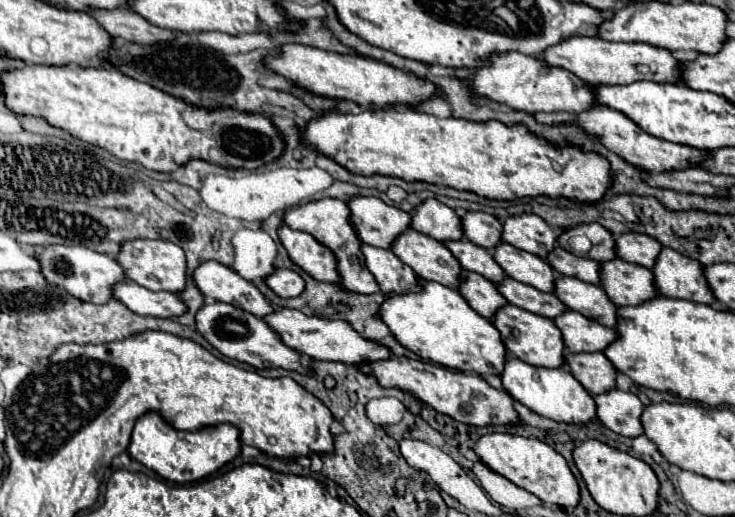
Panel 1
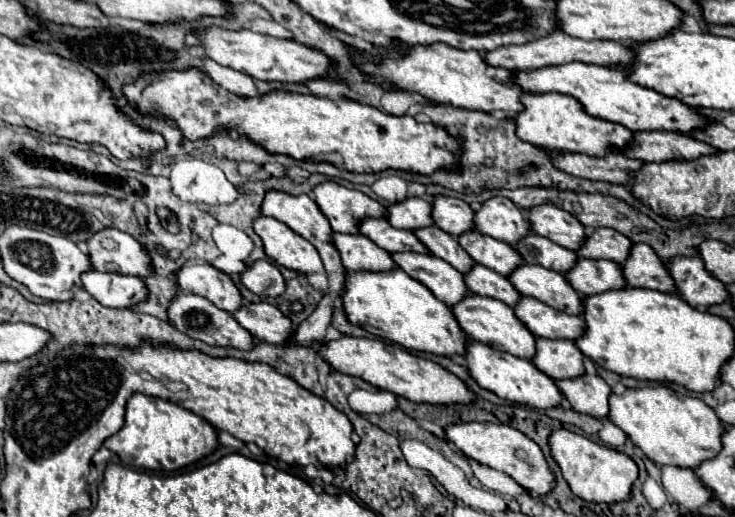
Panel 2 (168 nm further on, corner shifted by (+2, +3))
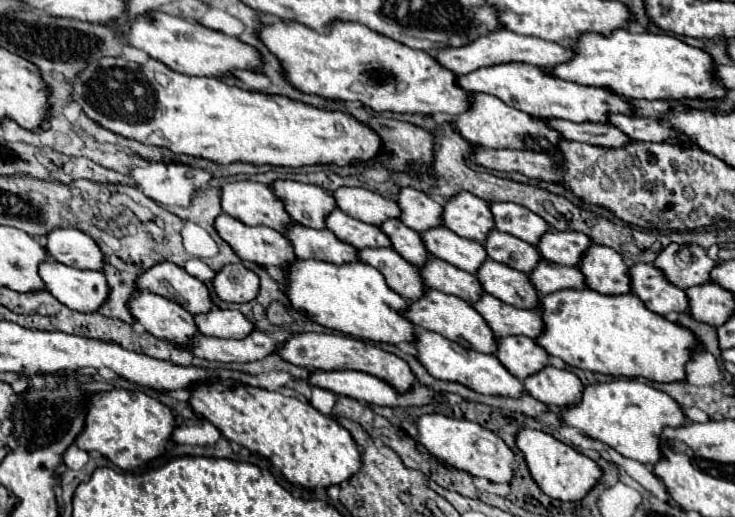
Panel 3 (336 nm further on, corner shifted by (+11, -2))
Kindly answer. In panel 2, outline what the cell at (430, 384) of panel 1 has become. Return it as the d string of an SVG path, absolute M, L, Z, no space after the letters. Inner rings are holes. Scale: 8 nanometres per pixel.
M341 336L337 340L321 342L317 348L319 356L337 368L343 374L363 378L365 382L389 390L397 396L403 396L413 402L429 402L429 404L469 404L475 400L475 394L451 372L443 370L439 364L415 356L401 348L399 344L393 346L393 342L385 344L385 340L377 338L353 338L353 336Z

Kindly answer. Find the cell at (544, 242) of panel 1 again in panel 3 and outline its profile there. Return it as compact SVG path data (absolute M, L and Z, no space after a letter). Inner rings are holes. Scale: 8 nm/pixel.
M460 193L444 205L444 227L464 239L484 243L494 229L494 217L484 199L472 193Z

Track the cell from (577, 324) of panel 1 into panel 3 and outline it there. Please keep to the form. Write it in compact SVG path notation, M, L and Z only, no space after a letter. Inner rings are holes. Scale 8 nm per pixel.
M488 293L478 303L474 303L474 309L478 309L480 315L488 321L496 337L526 335L536 339L540 337L540 333L544 333L544 321L538 311L516 309Z

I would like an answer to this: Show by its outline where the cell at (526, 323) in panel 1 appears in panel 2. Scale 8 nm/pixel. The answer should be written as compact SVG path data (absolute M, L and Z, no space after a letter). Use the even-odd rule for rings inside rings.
M467 294L463 300L453 304L451 310L453 310L455 320L461 326L461 330L467 336L471 336L473 340L477 340L481 344L487 344L491 348L497 348L501 352L509 352L509 354L519 356L519 358L527 358L527 360L533 358L535 336L525 328L525 324L521 320L517 320L511 306L507 306L505 302L485 298L485 296L477 296L477 294Z

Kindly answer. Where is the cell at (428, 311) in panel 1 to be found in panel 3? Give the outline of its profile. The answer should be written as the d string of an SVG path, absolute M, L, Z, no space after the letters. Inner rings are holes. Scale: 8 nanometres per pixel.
M296 259L288 273L286 293L294 309L306 313L312 321L374 343L414 343L416 331L412 321L404 317L408 301L388 287L384 275L364 263L334 265L316 259Z

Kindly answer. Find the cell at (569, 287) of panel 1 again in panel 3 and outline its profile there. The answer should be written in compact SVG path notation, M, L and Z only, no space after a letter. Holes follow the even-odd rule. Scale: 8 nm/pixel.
M486 259L476 277L480 279L488 295L494 295L500 301L520 309L542 311L540 295L526 273L520 273L508 265L500 265L492 259Z

